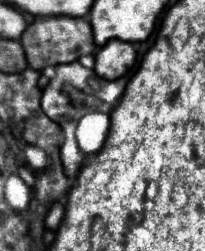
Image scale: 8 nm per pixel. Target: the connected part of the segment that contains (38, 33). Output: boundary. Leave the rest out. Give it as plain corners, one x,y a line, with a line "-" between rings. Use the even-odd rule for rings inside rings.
48,16
48,18
36,18
26,32
20,38
28,66
32,70
44,70
46,66
58,66
76,62
84,54
92,54
96,50
96,44
92,40
92,26
84,18
72,18
72,16

